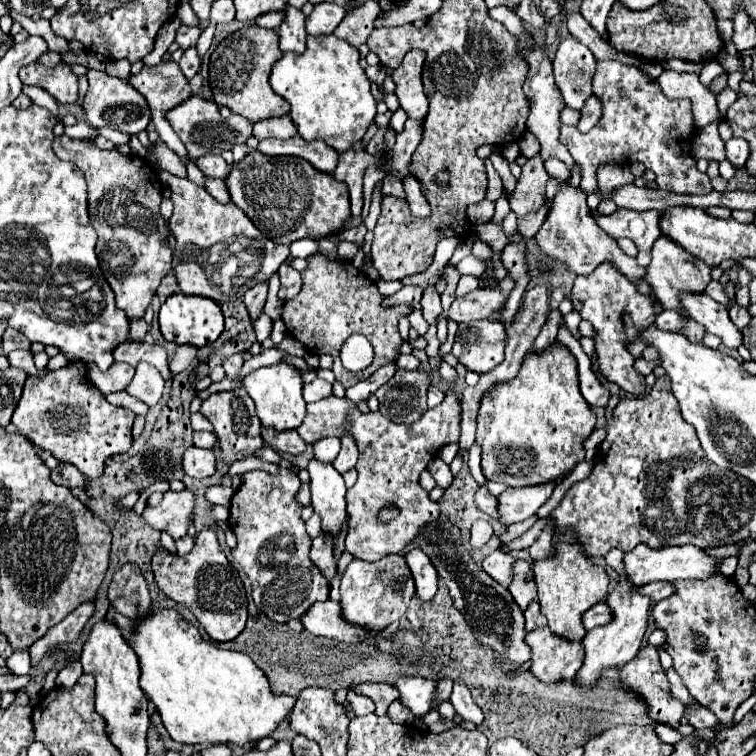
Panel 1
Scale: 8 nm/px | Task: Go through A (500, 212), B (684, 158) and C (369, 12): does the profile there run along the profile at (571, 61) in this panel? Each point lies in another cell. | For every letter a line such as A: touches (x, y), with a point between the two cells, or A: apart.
A: apart
B: touches (592, 77)
C: apart

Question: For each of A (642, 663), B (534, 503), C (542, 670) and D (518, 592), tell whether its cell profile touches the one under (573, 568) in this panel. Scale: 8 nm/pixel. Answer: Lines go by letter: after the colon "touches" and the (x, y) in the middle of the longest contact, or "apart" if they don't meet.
A: apart
B: apart
C: touches (562, 636)
D: touches (534, 581)

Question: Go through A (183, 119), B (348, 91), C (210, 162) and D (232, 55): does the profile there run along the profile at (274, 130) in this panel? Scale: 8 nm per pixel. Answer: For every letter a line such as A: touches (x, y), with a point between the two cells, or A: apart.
A: touches (252, 131)
B: touches (293, 123)
C: apart
D: touches (270, 118)

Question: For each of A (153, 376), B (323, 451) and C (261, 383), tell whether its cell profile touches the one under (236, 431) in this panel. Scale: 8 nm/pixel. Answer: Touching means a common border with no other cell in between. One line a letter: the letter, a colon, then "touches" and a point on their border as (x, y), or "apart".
A: apart
B: apart
C: touches (254, 407)

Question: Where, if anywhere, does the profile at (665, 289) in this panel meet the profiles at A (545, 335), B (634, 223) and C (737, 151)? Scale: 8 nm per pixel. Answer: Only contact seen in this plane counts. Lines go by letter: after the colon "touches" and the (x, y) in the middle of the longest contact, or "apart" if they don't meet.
A: apart
B: touches (651, 253)
C: apart

